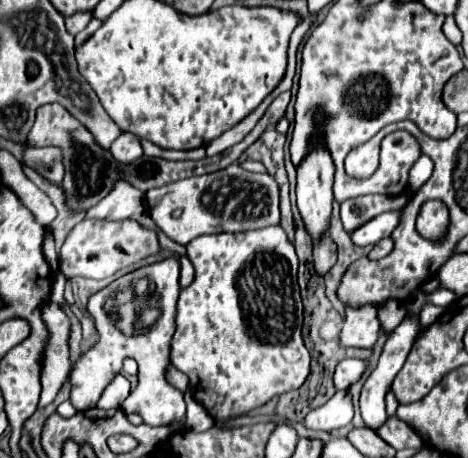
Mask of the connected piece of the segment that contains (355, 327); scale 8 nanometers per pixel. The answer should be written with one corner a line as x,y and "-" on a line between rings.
345,304
345,322
339,336
341,346
371,348
379,336
379,330
377,308
373,308
373,304
365,304
365,308
349,308
349,304

